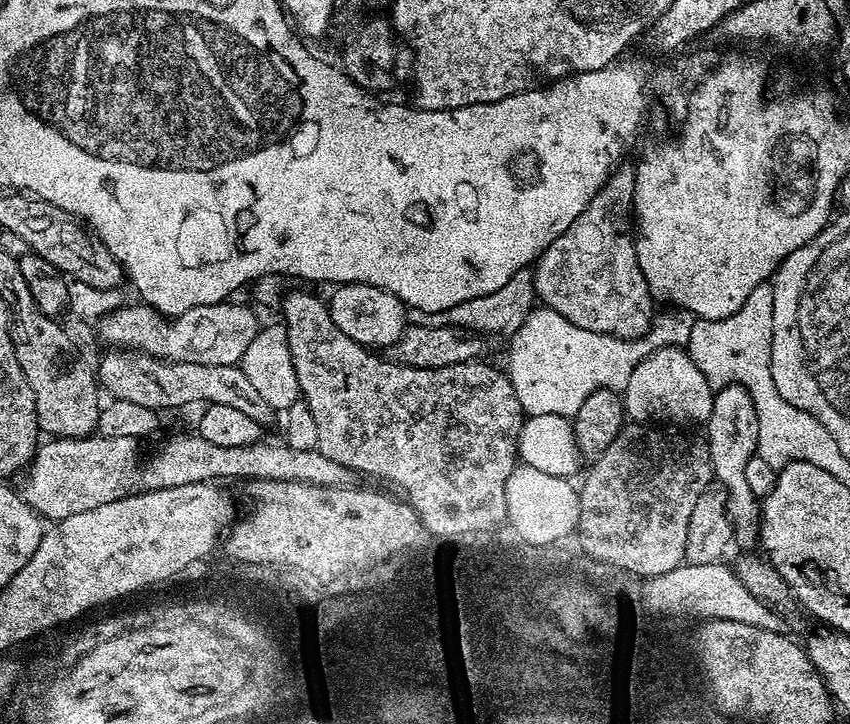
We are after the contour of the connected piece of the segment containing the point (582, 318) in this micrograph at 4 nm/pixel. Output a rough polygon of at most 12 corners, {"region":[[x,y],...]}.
{"region":[[620,166],[536,259],[541,305],[644,336],[654,301]]}

